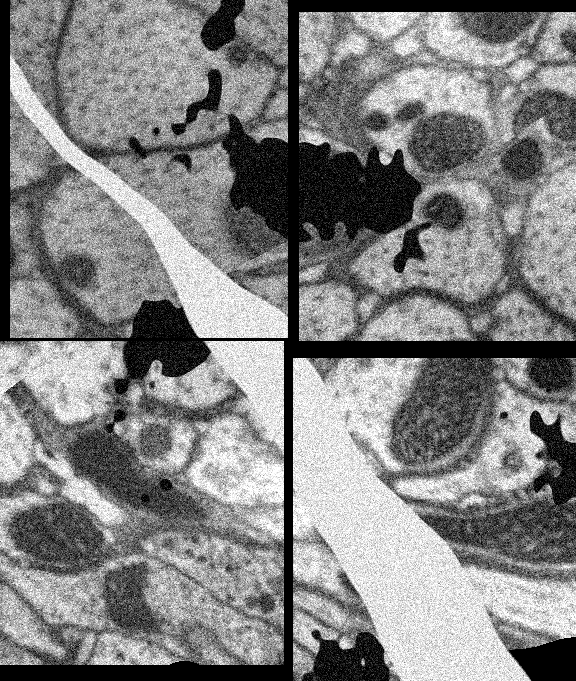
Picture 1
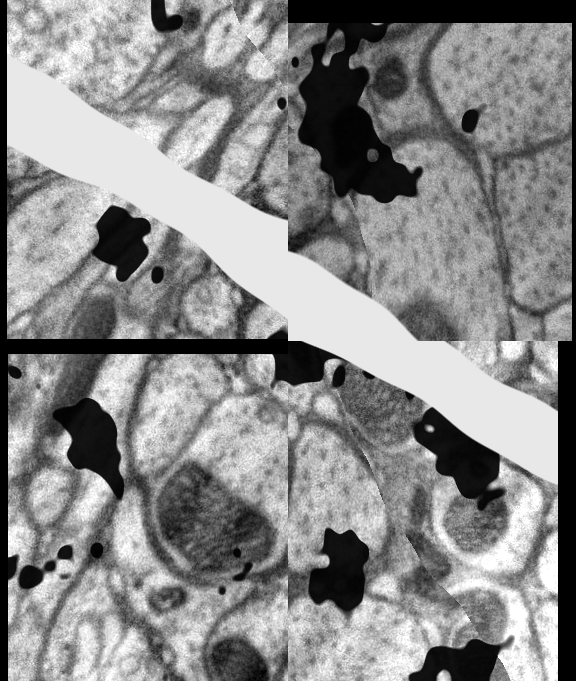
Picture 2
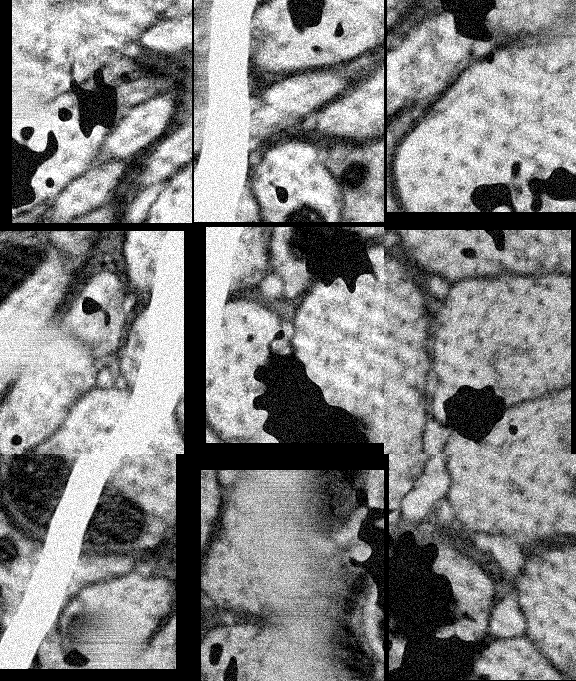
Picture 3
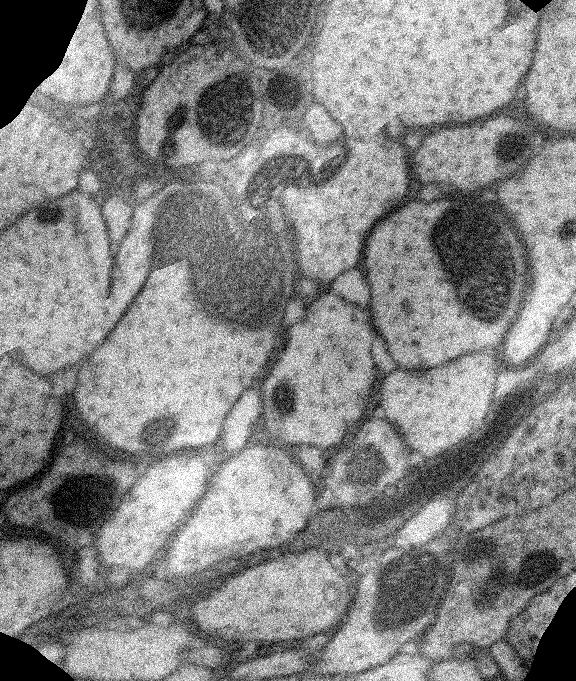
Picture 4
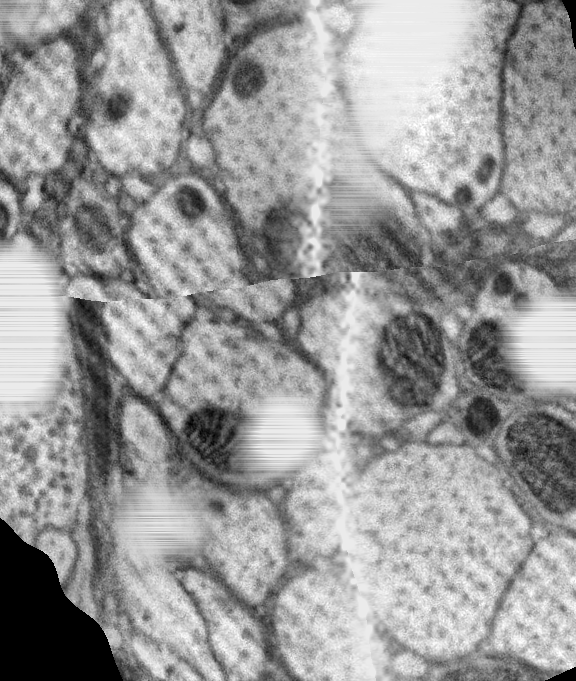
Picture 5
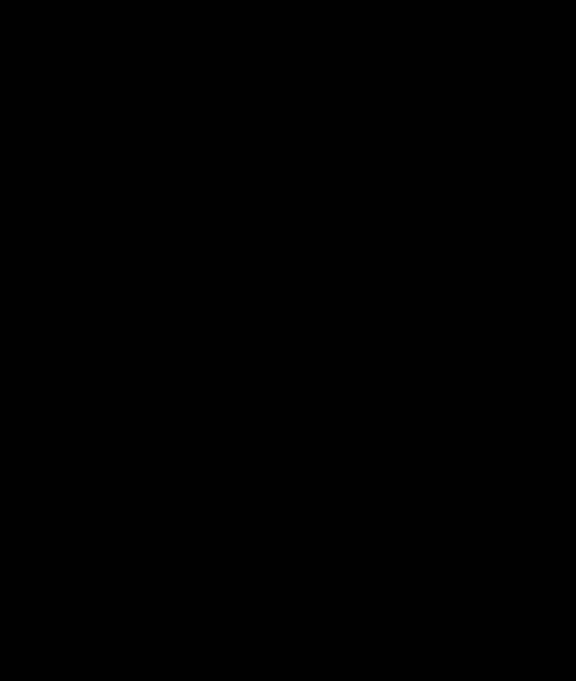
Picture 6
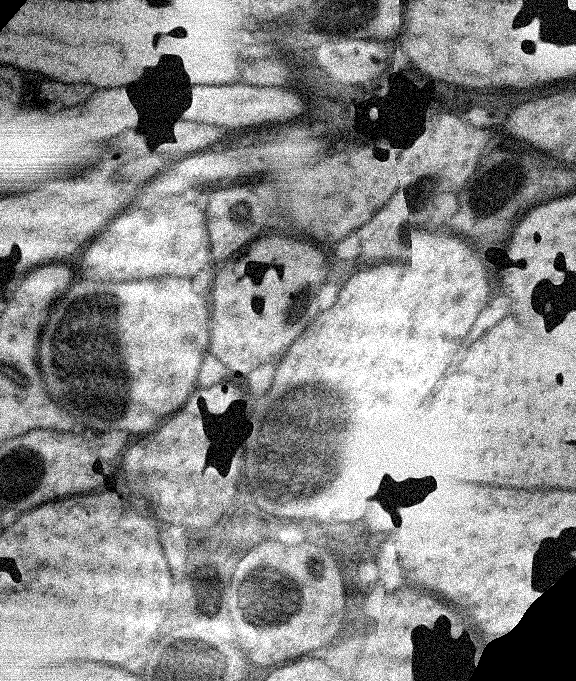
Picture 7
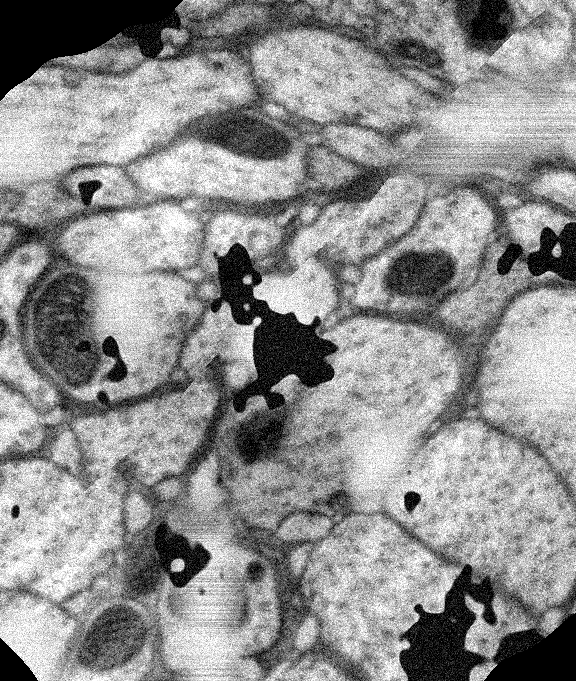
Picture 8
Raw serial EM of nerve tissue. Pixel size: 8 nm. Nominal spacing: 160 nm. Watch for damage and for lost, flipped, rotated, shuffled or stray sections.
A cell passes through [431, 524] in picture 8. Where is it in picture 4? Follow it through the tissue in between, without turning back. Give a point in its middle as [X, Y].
[11, 311]

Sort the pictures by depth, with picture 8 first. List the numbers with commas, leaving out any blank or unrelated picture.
8, 3, 2, 7, 1, 4, 5

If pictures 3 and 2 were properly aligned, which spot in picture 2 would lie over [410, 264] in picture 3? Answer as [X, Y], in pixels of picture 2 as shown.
[453, 160]

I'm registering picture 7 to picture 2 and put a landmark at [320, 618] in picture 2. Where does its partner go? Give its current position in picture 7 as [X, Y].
[103, 528]

